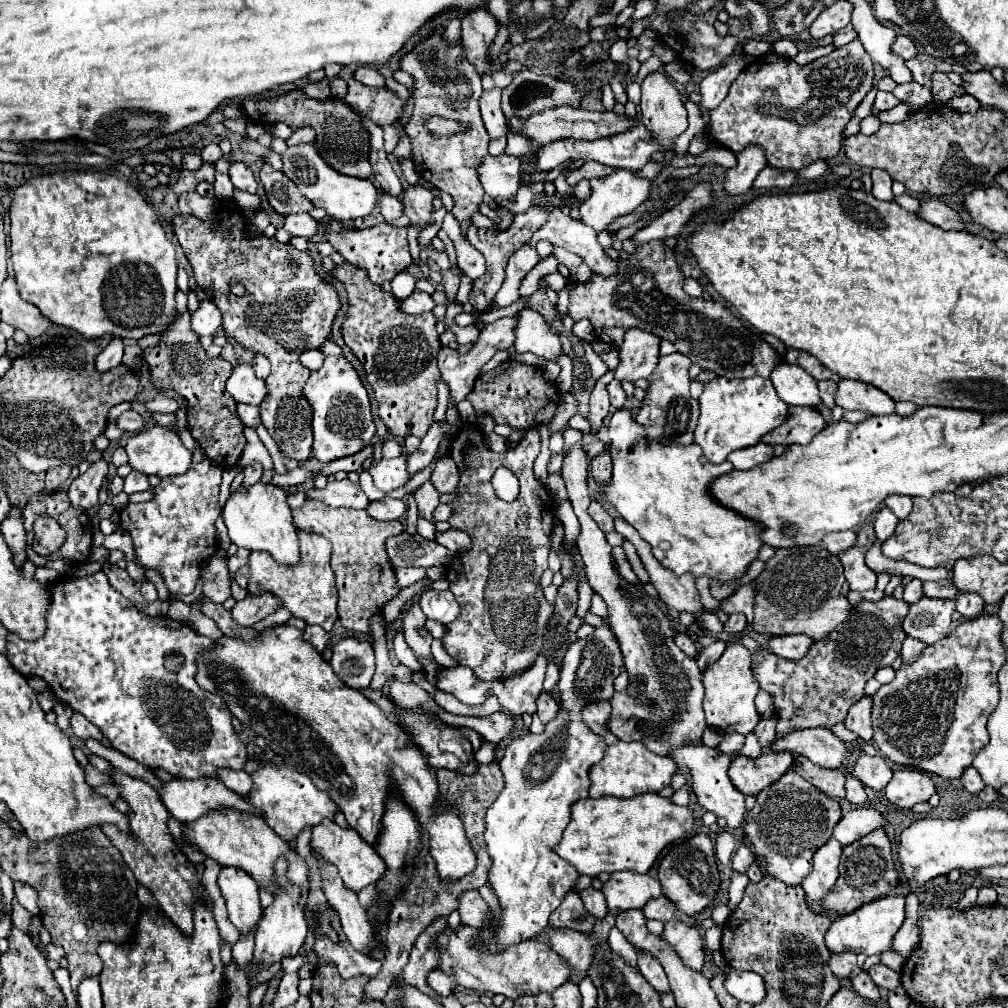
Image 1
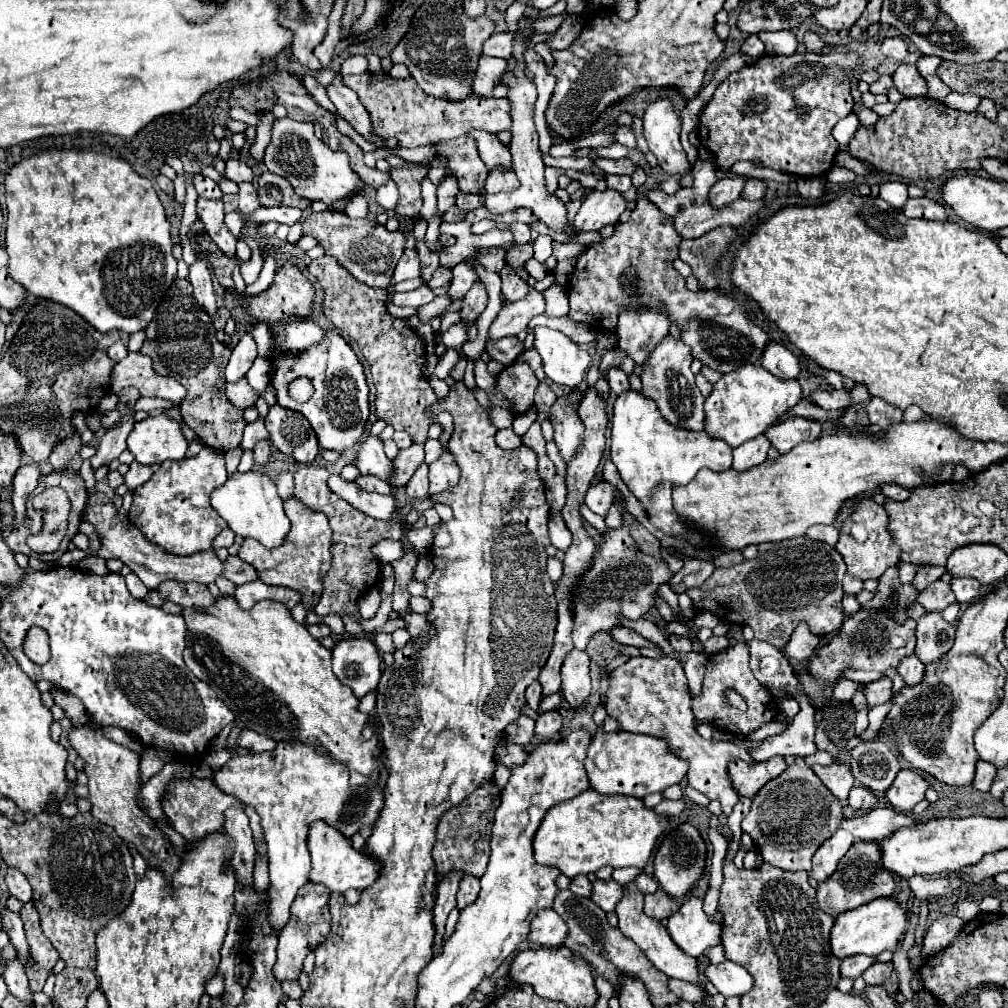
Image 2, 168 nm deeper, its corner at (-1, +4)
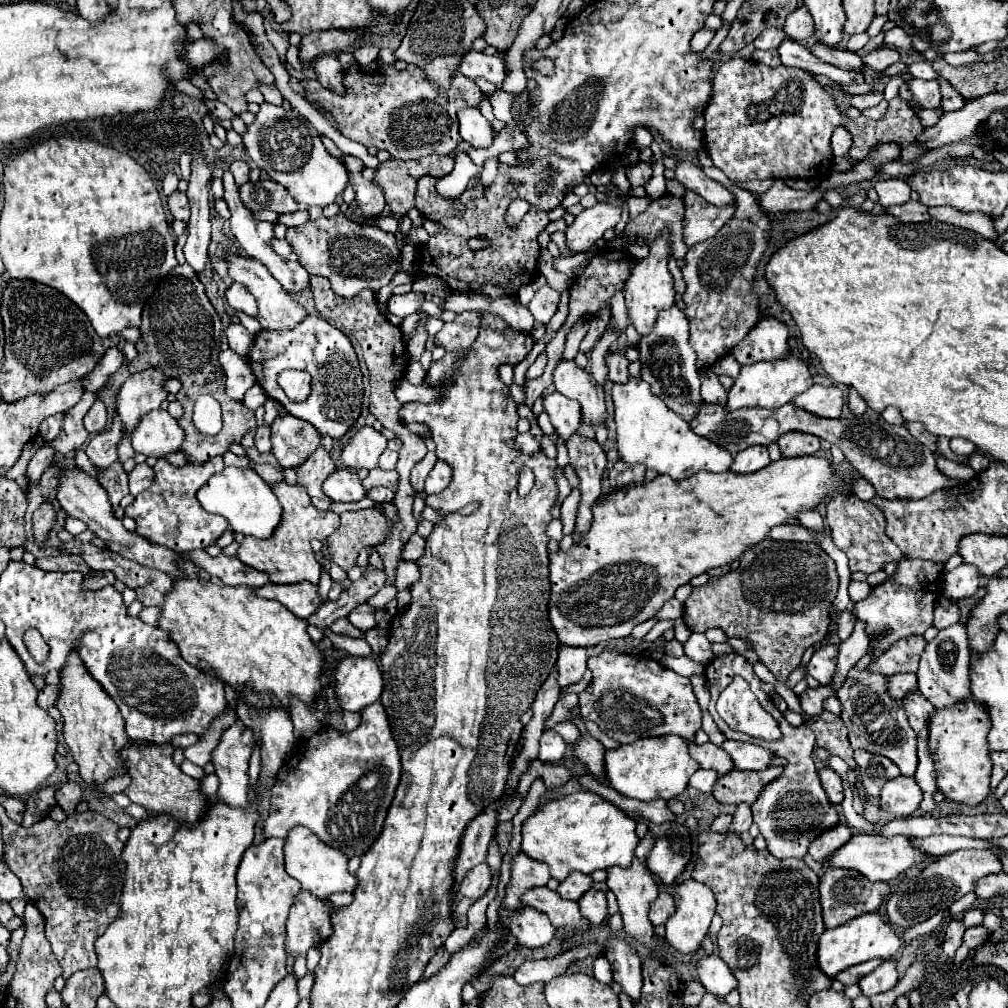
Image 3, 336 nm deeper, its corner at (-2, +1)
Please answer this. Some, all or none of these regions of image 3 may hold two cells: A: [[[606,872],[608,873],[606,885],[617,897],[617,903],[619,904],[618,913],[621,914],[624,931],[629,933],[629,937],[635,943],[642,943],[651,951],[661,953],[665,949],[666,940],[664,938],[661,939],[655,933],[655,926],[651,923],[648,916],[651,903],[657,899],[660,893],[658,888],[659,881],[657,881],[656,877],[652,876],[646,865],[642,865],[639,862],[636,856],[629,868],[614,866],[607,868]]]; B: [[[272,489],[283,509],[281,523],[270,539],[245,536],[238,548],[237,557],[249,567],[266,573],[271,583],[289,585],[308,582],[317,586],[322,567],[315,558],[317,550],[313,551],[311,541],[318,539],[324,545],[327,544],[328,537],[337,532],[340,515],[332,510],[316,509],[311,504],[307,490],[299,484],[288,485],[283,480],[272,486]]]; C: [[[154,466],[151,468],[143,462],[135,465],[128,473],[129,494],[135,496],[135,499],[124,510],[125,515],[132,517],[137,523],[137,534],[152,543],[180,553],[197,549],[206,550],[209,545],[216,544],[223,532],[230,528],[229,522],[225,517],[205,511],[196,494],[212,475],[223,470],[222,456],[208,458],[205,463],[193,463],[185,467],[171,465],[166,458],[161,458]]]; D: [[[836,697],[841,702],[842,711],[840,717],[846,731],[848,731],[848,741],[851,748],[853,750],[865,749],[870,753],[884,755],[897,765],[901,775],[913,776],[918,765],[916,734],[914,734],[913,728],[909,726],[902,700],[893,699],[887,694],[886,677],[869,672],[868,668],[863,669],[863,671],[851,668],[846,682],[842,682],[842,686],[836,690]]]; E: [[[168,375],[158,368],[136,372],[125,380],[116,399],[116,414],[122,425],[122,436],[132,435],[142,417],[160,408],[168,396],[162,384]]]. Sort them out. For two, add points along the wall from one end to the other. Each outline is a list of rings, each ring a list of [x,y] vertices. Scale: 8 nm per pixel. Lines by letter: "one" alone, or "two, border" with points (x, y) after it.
A: one
B: one
C: two, border (152, 467), (152, 483), (135, 496)
D: one
E: one

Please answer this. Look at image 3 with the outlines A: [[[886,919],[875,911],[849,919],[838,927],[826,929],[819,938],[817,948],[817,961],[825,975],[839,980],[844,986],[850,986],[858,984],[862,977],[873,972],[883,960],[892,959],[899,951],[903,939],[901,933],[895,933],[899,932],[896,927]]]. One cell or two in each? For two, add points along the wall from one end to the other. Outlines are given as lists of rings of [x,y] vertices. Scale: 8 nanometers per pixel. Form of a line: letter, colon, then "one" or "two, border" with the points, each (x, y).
A: two, border (882, 960), (874, 957), (851, 965), (841, 970), (834, 978)

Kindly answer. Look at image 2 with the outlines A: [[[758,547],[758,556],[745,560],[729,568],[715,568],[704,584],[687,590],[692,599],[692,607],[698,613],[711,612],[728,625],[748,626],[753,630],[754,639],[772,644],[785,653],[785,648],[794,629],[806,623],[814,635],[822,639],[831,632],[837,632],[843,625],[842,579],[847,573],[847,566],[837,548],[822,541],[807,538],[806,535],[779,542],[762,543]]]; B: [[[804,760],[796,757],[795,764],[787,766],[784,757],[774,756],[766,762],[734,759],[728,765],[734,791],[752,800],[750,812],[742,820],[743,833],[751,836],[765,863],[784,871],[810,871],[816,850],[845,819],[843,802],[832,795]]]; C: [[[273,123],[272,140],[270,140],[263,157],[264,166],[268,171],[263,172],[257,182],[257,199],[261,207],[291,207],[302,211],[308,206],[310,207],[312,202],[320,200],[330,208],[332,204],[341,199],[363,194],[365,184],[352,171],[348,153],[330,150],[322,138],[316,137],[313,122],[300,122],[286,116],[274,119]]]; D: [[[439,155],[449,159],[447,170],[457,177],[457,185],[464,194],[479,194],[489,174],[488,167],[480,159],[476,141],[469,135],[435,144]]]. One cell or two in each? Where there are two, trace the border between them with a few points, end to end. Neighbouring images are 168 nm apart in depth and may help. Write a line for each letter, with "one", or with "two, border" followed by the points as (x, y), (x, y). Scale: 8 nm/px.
A: one
B: two, border (787, 766), (778, 775), (770, 779), (753, 798)
C: two, border (268, 171), (281, 175), (298, 195), (301, 195), (310, 203)
D: one

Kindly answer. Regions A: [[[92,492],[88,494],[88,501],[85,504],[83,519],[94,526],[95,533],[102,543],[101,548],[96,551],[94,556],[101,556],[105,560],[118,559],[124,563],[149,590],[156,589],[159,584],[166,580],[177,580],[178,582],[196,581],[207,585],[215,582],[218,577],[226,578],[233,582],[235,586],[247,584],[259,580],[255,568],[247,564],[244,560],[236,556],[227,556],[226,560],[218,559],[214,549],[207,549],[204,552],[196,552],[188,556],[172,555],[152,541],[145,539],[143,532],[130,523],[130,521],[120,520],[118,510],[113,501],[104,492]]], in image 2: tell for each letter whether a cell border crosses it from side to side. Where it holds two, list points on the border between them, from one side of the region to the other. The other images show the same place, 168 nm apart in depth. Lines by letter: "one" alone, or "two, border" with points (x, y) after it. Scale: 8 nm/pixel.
A: one

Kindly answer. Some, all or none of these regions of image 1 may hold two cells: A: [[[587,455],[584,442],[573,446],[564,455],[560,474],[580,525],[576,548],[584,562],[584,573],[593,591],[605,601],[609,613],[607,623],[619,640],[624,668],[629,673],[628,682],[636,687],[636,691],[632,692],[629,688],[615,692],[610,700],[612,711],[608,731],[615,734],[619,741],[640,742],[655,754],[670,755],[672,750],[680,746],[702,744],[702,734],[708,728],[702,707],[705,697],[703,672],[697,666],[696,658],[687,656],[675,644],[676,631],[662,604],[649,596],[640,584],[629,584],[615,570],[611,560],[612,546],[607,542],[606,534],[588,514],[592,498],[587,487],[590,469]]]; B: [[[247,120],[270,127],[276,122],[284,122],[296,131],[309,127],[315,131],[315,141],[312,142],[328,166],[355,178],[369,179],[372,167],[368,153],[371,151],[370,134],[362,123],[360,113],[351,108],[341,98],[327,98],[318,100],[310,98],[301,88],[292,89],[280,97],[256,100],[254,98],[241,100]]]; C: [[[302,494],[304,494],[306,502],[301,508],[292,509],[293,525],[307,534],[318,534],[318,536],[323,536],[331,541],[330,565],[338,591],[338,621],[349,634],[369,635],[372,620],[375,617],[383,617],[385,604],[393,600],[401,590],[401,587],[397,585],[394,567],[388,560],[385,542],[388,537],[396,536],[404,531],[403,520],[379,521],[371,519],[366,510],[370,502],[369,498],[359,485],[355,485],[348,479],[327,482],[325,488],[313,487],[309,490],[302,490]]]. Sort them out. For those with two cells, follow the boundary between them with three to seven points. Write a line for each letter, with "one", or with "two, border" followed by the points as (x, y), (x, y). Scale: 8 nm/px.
A: one
B: one
C: two, border (306, 500), (316, 499), (332, 506), (365, 509)

